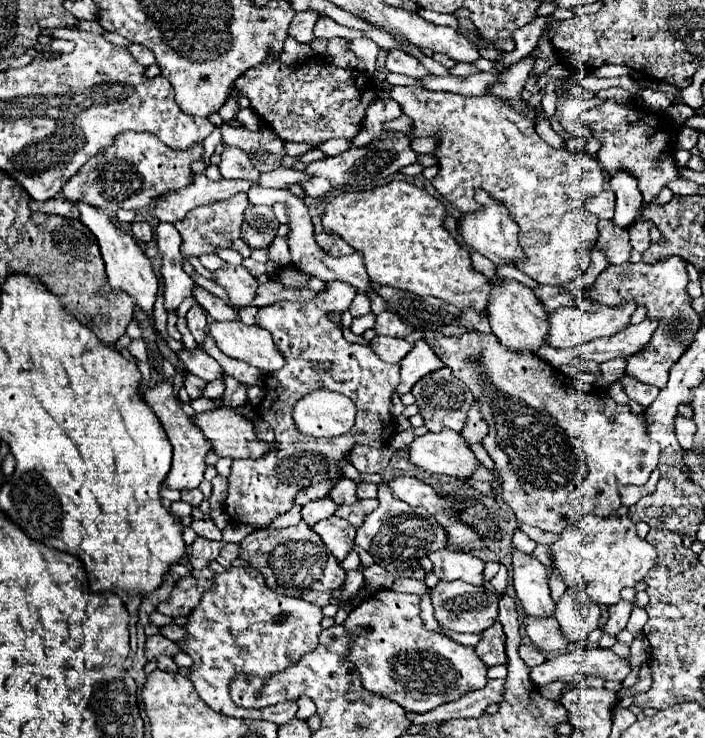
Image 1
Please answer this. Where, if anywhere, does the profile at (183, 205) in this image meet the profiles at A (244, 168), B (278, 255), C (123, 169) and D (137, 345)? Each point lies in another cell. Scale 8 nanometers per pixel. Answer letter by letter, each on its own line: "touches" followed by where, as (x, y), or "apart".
A: touches (237, 179)
B: apart
C: touches (183, 187)
D: apart

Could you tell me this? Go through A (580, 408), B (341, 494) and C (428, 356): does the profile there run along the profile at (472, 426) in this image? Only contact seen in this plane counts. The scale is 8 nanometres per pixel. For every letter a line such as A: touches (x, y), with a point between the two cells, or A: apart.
A: touches (483, 420)
B: apart
C: apart

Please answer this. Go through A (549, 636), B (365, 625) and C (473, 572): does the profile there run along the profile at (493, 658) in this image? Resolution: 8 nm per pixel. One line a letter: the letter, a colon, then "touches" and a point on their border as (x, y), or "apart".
A: apart
B: touches (480, 658)
C: apart

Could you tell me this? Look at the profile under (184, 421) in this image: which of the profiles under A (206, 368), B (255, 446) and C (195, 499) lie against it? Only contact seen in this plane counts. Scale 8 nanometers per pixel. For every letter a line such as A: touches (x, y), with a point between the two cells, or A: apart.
A: apart
B: touches (201, 432)
C: touches (189, 488)

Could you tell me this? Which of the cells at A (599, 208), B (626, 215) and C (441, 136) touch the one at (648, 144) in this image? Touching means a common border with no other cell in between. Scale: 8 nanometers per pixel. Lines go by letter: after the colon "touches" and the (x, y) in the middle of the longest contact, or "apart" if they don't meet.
A: apart
B: touches (633, 176)
C: touches (600, 165)

